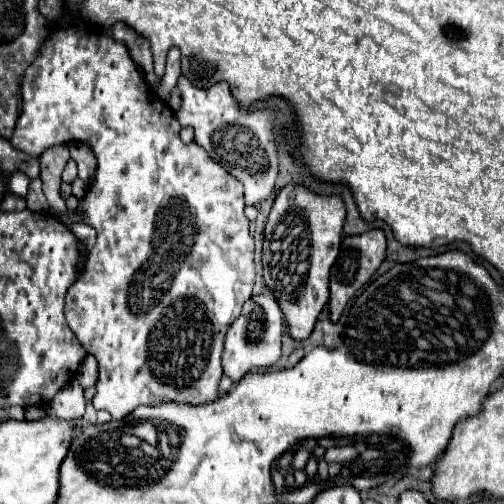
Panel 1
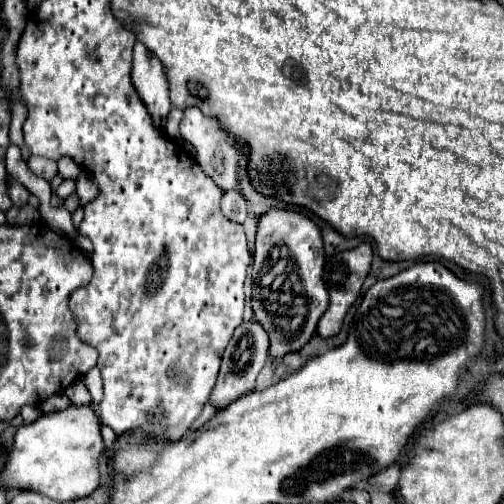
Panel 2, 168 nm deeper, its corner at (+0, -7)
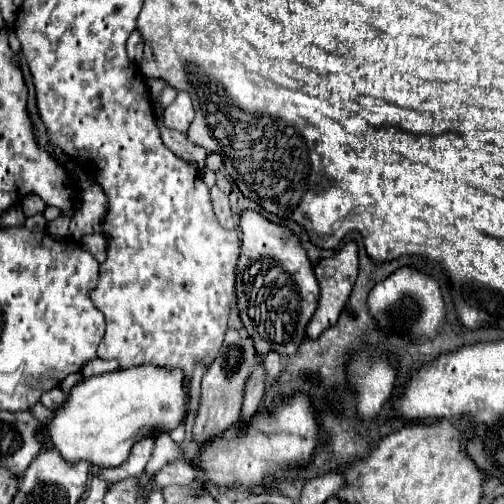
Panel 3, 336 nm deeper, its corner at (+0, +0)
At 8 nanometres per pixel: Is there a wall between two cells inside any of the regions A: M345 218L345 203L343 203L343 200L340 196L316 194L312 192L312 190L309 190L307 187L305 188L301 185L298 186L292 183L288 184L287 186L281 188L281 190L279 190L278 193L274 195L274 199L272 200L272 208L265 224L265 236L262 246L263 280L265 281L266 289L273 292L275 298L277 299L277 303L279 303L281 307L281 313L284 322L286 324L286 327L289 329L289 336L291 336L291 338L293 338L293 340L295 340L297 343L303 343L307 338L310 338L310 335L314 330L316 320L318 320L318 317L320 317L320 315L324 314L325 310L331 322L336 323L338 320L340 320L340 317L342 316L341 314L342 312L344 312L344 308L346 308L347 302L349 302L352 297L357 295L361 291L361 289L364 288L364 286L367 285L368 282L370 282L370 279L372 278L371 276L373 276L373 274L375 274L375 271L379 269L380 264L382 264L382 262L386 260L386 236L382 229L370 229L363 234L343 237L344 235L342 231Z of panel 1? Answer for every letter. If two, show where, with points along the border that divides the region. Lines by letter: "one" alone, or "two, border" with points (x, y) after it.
A: two, border (342, 236), (338, 253), (329, 271), (329, 298), (326, 310)

